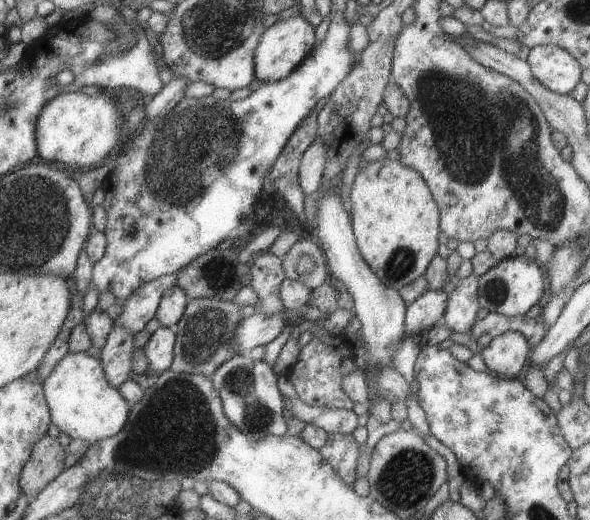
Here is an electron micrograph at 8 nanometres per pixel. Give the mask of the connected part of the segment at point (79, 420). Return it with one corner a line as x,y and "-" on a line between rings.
70,352
49,371
41,383
49,418
60,433
89,444
114,435
124,425
129,405
104,377
101,361
85,352

